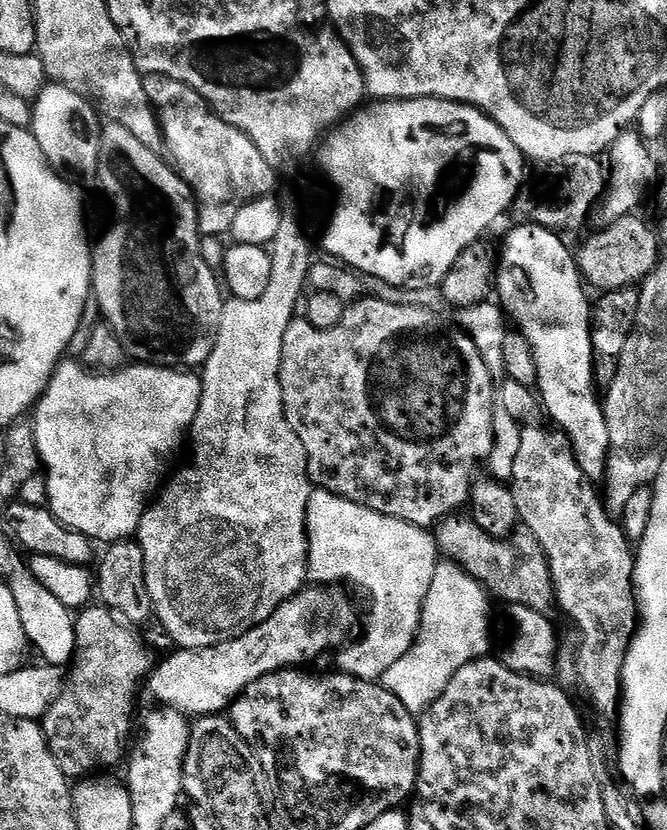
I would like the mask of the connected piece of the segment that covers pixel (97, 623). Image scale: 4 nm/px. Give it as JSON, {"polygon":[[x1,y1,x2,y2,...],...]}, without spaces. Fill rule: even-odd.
{"polygon":[[88,606,83,609,81,616,75,617,76,628,76,649,74,659,71,661,70,669,72,673,67,673,66,679,63,681,60,693,56,701,50,706,50,710,42,718,42,727,46,734,46,742,50,746,50,754,54,754,54,762,58,762,58,766,62,770,62,774,69,778,88,778,99,768,112,768,115,764,123,765,126,757,130,752,130,743,128,739,132,736,132,699,136,696,136,687,143,685,147,681,153,667,154,659,152,660,152,652,144,645,144,640,140,636,135,636,114,613,108,608,96,608,97,606]]}

